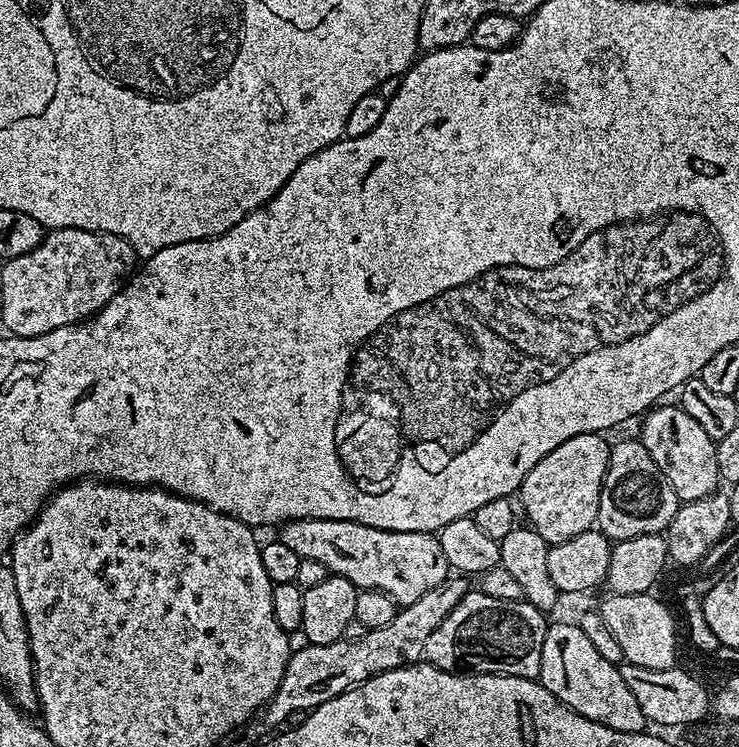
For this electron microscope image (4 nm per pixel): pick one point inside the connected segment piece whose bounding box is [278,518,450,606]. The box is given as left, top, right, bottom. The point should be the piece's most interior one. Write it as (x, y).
(405, 565)

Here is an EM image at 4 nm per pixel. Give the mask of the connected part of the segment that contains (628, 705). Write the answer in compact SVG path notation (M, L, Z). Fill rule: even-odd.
M549 623L548 633L542 642L538 679L542 687L557 696L566 708L573 708L578 714L602 726L610 726L610 730L645 731L646 721L642 706L638 706L634 694L630 694L626 682L622 682L619 667L598 654L598 649L590 642L590 638L582 634L579 623Z

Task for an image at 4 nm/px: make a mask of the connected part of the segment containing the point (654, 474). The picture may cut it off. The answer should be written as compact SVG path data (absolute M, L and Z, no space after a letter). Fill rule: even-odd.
M639 439L620 440L611 445L608 453L608 472L600 491L600 505L595 527L609 540L638 538L642 534L660 534L674 518L678 501L670 482L658 470L654 458Z

